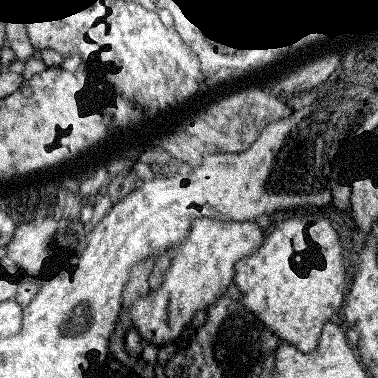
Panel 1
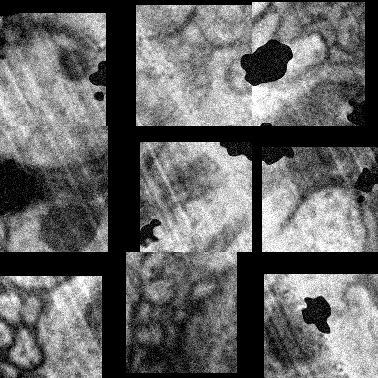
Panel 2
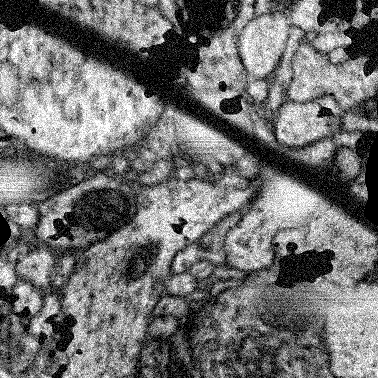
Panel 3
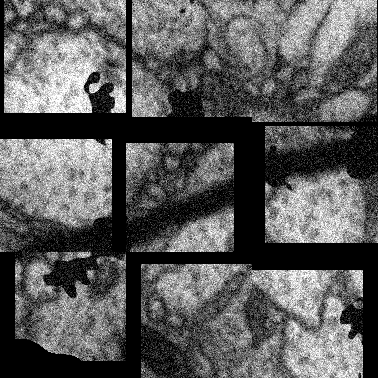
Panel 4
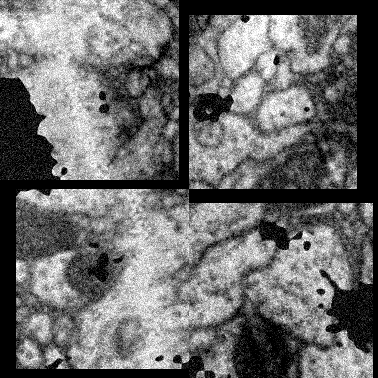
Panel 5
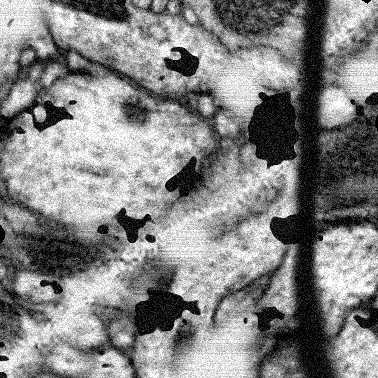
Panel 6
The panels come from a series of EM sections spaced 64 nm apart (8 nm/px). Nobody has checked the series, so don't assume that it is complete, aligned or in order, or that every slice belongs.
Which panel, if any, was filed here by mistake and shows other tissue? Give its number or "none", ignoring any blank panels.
none

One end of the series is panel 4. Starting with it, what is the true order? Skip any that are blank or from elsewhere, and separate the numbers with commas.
4, 1, 6, 5, 2, 3

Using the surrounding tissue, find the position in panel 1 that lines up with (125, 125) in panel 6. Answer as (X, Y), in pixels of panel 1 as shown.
(99, 125)

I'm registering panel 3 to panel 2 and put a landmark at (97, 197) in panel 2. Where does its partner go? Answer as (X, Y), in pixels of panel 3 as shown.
(132, 184)

